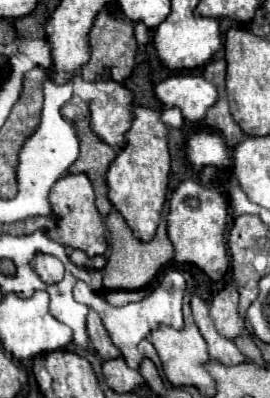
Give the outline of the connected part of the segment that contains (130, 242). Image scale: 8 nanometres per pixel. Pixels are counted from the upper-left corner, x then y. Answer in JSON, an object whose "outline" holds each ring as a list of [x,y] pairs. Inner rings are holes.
{"outline":[[[117,210],[107,214],[105,224],[107,224],[107,230],[109,230],[109,246],[111,246],[111,252],[107,254],[107,264],[101,270],[105,290],[141,290],[157,276],[157,272],[165,264],[169,264],[173,260],[173,244],[167,238],[165,220],[161,220],[157,234],[151,242],[137,240],[135,234],[129,230],[129,226],[125,224],[125,220],[121,218],[121,214]]]}

